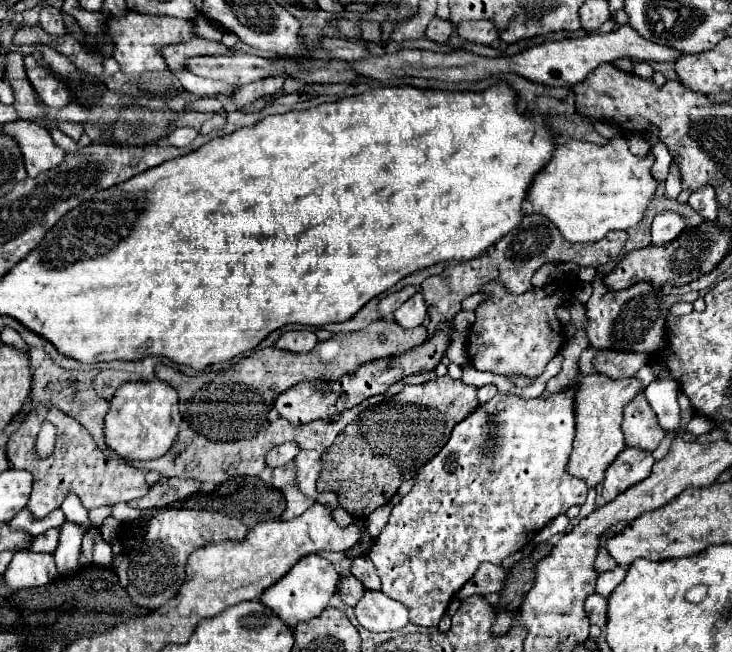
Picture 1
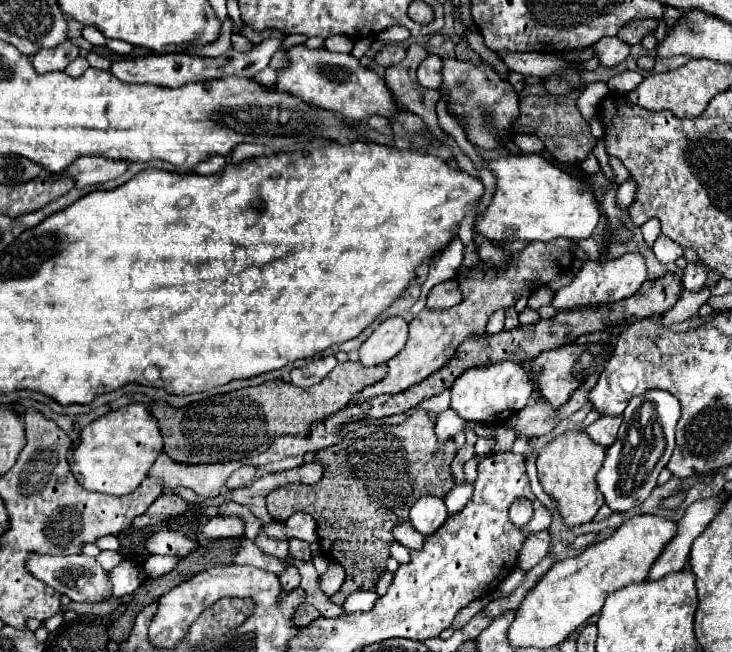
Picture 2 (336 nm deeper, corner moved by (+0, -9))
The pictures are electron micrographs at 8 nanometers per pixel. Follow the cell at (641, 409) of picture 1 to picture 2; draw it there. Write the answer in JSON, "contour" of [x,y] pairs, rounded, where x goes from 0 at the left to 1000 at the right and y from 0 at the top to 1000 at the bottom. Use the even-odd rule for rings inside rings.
{"contour":[[[820,638],[814,647],[809,647],[801,656],[801,663],[811,678],[817,678],[822,684],[836,684],[842,678],[842,663],[844,663],[850,644],[852,644],[850,638]]]}

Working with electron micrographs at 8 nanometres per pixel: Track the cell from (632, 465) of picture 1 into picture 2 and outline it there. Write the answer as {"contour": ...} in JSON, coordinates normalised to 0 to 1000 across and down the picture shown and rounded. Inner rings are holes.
{"contour":[[[888,598],[874,607],[866,607],[852,629],[852,647],[844,660],[842,678],[828,690],[828,706],[814,730],[817,748],[825,758],[828,773],[839,785],[858,785],[866,776],[874,776],[896,745],[899,727],[913,712],[921,693],[921,660],[929,644],[929,617],[907,601]]]}

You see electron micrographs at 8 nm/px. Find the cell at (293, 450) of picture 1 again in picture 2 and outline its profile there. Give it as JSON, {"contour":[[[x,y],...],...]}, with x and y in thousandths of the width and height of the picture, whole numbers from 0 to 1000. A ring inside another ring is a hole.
{"contour":[[[333,715],[333,718],[322,721],[322,724],[311,733],[309,748],[317,752],[317,748],[325,748],[325,745],[339,745],[339,742],[350,733],[350,721],[352,721],[350,715]]]}

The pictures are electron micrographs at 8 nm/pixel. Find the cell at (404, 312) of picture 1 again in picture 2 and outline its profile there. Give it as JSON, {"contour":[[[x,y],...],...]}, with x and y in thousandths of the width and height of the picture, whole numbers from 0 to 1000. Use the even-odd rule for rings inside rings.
{"contour":[[[536,485],[536,488],[525,491],[508,509],[508,515],[492,531],[489,552],[497,561],[530,555],[552,534],[555,521],[557,521],[557,494],[546,485]]]}

